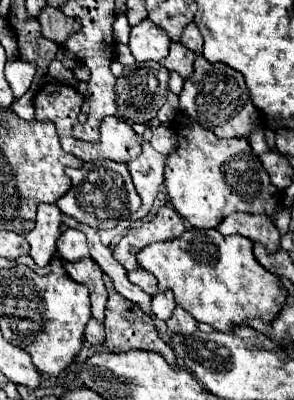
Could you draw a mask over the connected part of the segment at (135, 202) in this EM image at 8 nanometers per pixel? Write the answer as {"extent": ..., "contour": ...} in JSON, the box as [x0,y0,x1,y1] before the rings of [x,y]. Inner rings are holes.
{"extent":[56,159,140,231],"contour":[[[106,159],[88,161],[82,165],[82,169],[68,167],[66,175],[72,179],[72,187],[64,197],[56,201],[56,205],[64,215],[70,215],[76,221],[86,223],[98,231],[116,227],[120,221],[136,213],[140,207],[140,197],[132,185],[132,177],[124,163],[106,161]]]}

